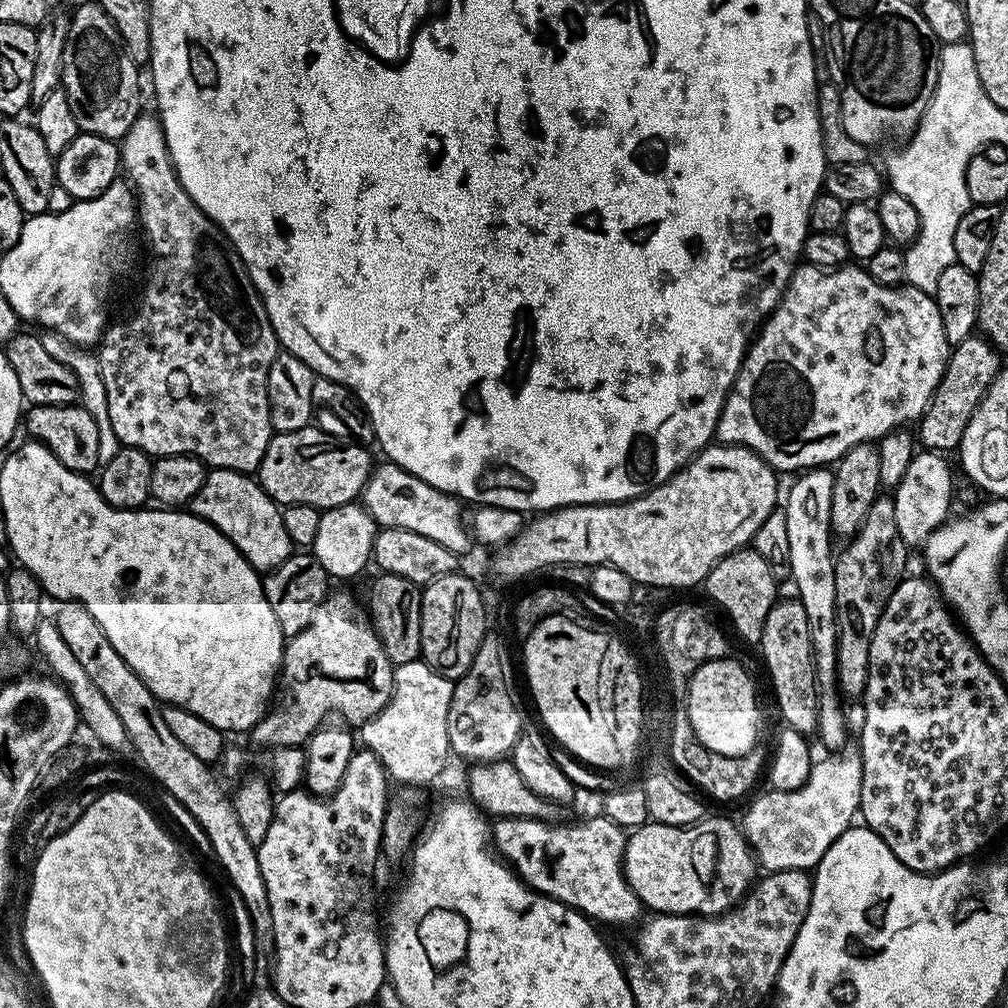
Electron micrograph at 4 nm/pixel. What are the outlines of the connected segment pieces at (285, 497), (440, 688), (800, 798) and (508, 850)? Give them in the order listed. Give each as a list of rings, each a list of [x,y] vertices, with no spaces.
[[[316,427],[276,432],[268,444],[258,469],[258,483],[281,506],[305,504],[327,510],[350,504],[361,499],[372,477],[374,459],[363,443],[339,444],[334,433]]]
[[[423,659],[395,665],[390,702],[374,718],[370,718],[358,728],[363,747],[379,757],[395,783],[397,780],[400,784],[428,784],[443,774],[444,767],[448,764],[448,756],[450,757],[452,752],[448,737],[448,715],[453,687],[453,681],[446,679],[442,673],[435,672]]]
[[[841,751],[839,754],[828,754],[825,760],[817,759],[812,765],[808,781],[793,792],[777,792],[767,790],[748,808],[744,816],[742,831],[748,839],[759,867],[765,873],[781,872],[782,870],[815,869],[817,862],[830,850],[830,846],[853,823],[852,815],[857,815],[860,806],[860,787],[862,786],[862,762],[859,751]]]
[[[596,814],[589,824],[576,824],[573,828],[559,828],[540,818],[509,816],[495,821],[491,829],[494,848],[497,853],[514,869],[517,876],[528,887],[543,896],[561,900],[578,912],[583,912],[589,920],[604,924],[632,924],[641,919],[642,905],[624,877],[625,829],[610,822],[602,814]]]

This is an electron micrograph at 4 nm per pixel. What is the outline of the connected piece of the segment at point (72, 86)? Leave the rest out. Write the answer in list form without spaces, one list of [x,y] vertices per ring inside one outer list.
[[[99,2],[80,4],[71,13],[70,30],[66,34],[66,50],[62,50],[61,85],[72,103],[81,132],[93,132],[117,142],[134,126],[142,111],[140,105],[141,69],[130,58],[116,24],[102,10]]]

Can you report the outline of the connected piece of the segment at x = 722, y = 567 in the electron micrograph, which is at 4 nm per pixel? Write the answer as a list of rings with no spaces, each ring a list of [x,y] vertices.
[[[751,546],[740,548],[720,559],[710,570],[704,580],[703,591],[708,591],[708,596],[728,615],[732,628],[752,646],[759,645],[762,638],[762,626],[766,622],[766,614],[775,606],[778,593],[776,593],[777,573]]]

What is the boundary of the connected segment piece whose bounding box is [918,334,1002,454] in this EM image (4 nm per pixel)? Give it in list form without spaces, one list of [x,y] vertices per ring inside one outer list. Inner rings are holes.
[[[973,334],[965,338],[962,342],[958,342],[951,349],[948,357],[948,364],[944,367],[942,378],[938,382],[936,392],[932,396],[931,402],[926,406],[926,410],[921,414],[918,427],[920,427],[920,436],[918,432],[918,440],[920,440],[925,449],[948,454],[948,451],[959,449],[962,442],[962,434],[966,434],[966,426],[970,422],[970,418],[974,414],[974,410],[982,402],[982,398],[986,394],[986,390],[990,390],[990,382],[994,382],[994,378],[1002,370],[1001,353],[990,341],[985,340],[979,334]]]

